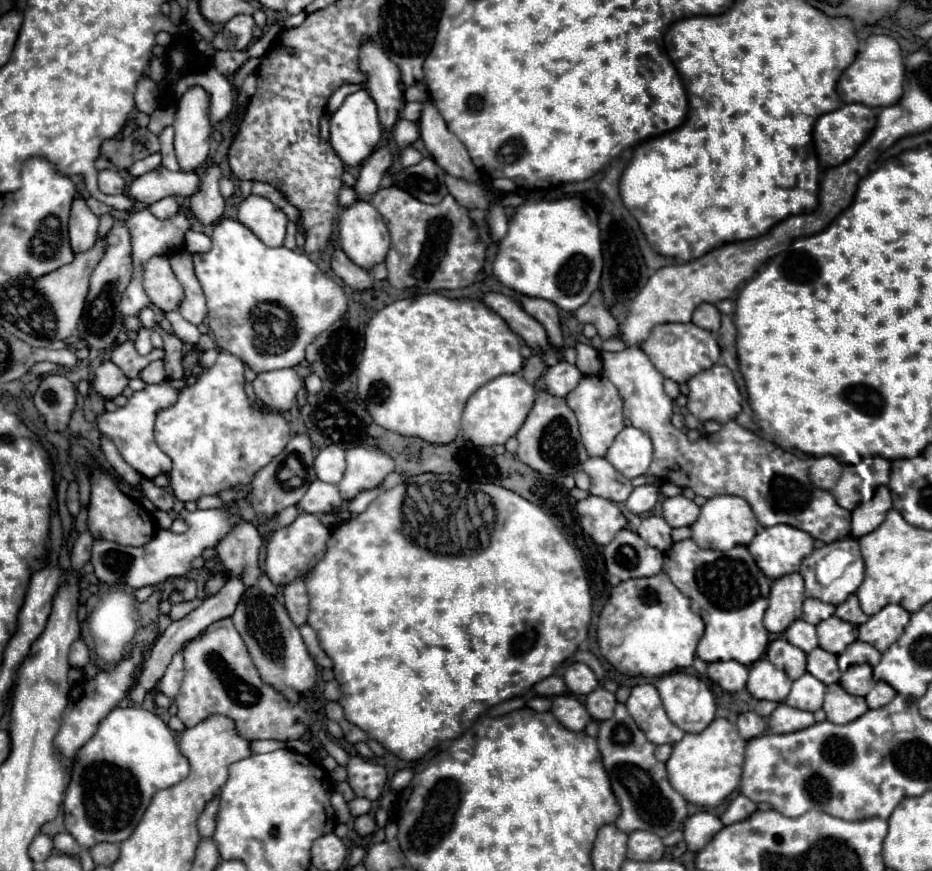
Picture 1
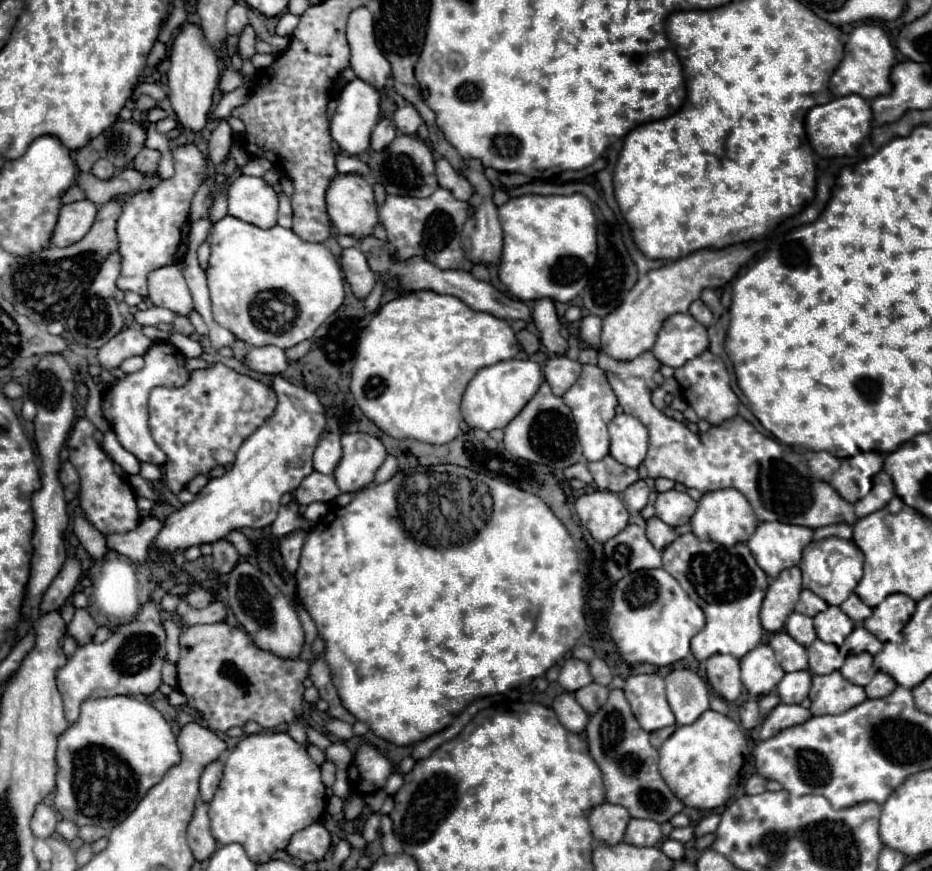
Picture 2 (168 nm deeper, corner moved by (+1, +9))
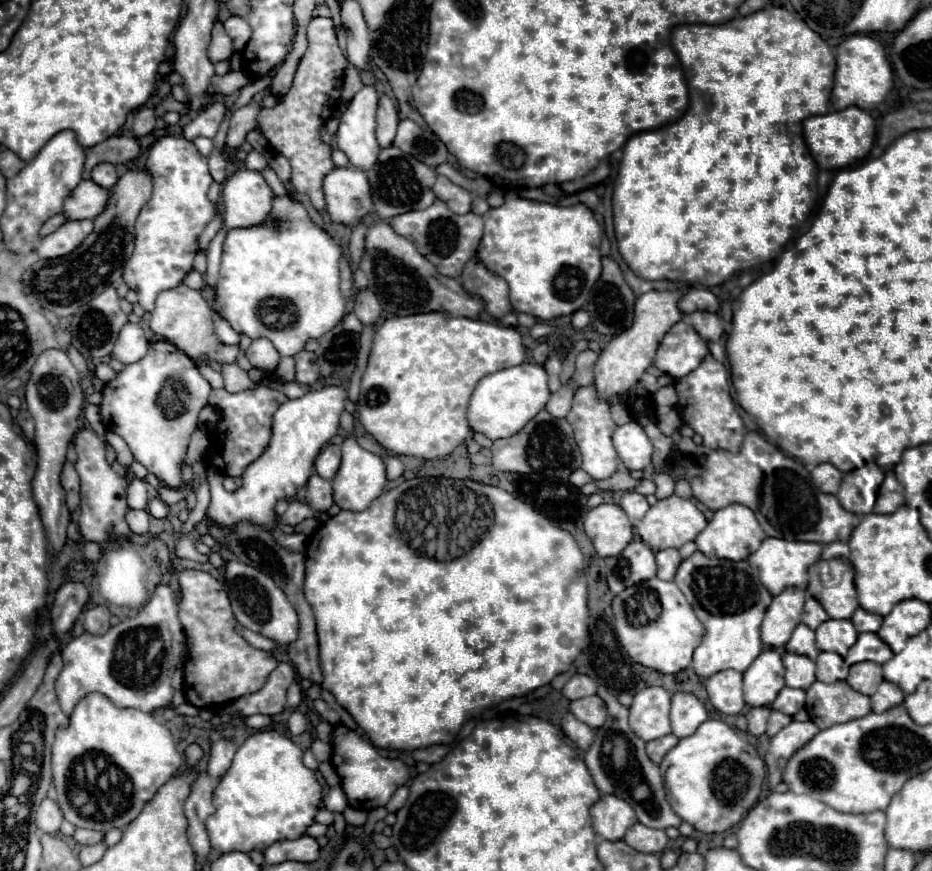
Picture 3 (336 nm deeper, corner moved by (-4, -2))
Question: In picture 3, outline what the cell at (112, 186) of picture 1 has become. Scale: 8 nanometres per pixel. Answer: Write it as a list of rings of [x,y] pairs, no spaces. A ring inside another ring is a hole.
[[[102,162],[102,164],[96,164],[92,168],[92,180],[102,186],[102,188],[112,188],[112,184],[116,184],[118,180],[118,172],[116,172],[116,166],[114,164],[108,164],[108,162]]]

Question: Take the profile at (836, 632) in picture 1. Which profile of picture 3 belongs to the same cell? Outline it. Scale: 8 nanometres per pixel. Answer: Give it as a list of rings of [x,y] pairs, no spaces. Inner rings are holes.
[[[826,620],[820,628],[816,628],[816,648],[820,652],[836,652],[846,656],[856,638],[858,632],[850,620]]]

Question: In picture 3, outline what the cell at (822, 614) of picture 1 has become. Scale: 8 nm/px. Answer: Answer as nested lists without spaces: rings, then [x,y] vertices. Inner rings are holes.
[[[806,596],[806,604],[804,604],[804,614],[802,614],[802,624],[806,624],[808,628],[816,630],[822,622],[828,620],[826,610],[820,606],[820,602],[812,596]]]

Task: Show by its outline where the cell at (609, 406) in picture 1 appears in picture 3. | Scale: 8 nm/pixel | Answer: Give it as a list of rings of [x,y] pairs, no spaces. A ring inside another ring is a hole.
[[[578,388],[578,392],[574,394],[572,410],[566,416],[566,420],[570,422],[574,430],[574,440],[582,452],[582,470],[590,474],[592,480],[604,480],[612,476],[614,470],[620,466],[620,458],[612,446],[612,432],[616,430],[616,424],[610,418],[608,404],[600,404],[600,400],[596,400],[596,388]]]

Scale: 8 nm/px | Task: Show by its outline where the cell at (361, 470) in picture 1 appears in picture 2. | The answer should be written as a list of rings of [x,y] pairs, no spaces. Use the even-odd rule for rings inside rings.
[[[345,433],[341,445],[343,457],[335,469],[335,481],[343,493],[355,493],[373,481],[375,471],[387,457],[387,449],[367,433]]]

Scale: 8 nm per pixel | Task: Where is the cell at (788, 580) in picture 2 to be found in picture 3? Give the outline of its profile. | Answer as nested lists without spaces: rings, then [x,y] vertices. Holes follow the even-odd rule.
[[[786,588],[782,594],[772,598],[768,612],[762,622],[762,642],[772,648],[782,648],[794,628],[800,624],[802,610],[804,610],[806,590],[800,588]]]

